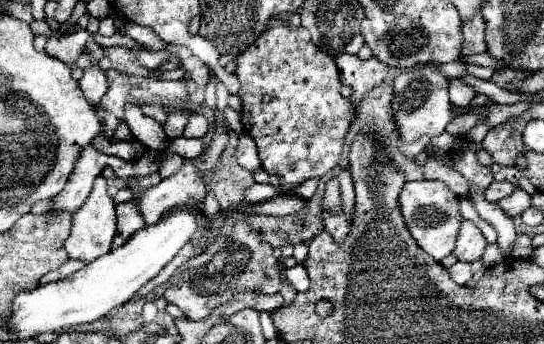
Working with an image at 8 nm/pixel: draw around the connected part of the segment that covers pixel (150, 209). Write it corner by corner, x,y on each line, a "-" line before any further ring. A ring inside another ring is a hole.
185,159
181,169
173,173
171,177
165,177
159,185
151,187
149,191
143,191
139,209
145,219
145,223
157,223
159,217
179,201
183,203
187,195
199,195
199,199
205,199
205,185
201,179
193,173
193,161

